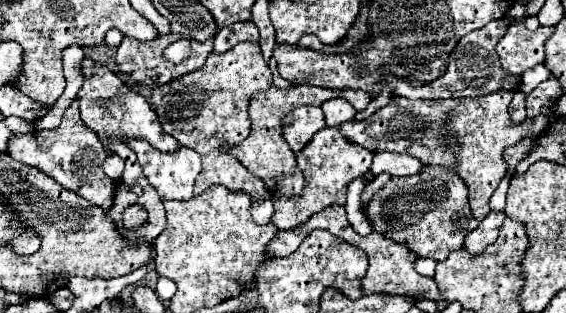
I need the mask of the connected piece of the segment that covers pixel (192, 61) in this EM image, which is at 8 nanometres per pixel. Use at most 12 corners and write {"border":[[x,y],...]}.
{"border":[[180,35],[146,43],[124,37],[118,77],[148,93],[204,65],[212,41],[192,41],[190,59],[174,65],[162,53]]}

